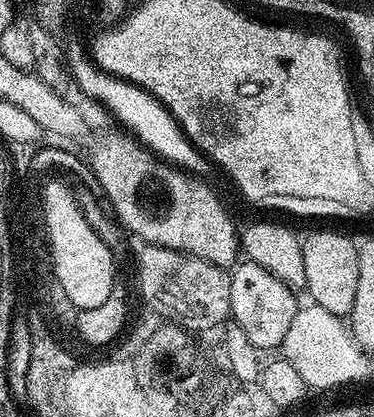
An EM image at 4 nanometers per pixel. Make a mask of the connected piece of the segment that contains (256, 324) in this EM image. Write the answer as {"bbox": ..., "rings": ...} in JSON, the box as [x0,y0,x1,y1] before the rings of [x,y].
{"bbox":[229,259,301,351],"rings":[[[246,259],[240,260],[230,270],[229,303],[231,304],[230,320],[241,331],[245,331],[249,343],[260,351],[278,350],[283,344],[289,327],[293,324],[293,315],[301,308],[296,290],[290,289],[273,271],[265,271],[261,263],[253,263]]]}

